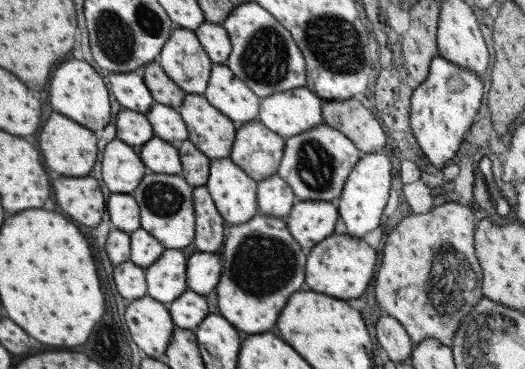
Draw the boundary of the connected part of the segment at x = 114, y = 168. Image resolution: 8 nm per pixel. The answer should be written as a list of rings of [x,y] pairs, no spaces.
[[[113,138],[101,153],[99,169],[103,183],[110,193],[131,195],[147,171],[137,150],[128,146]]]

